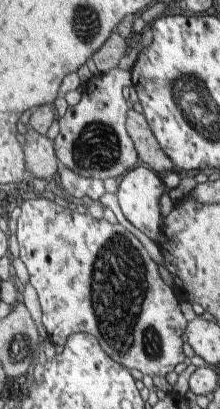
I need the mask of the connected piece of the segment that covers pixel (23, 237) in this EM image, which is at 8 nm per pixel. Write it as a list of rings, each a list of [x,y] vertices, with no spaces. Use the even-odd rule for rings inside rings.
[[[47,198],[29,199],[27,201],[18,201],[21,207],[21,214],[17,222],[16,236],[20,248],[20,258],[29,272],[29,282],[35,288],[42,310],[42,322],[45,326],[51,342],[60,351],[67,342],[69,335],[77,333],[92,334],[101,344],[101,348],[112,358],[114,362],[122,364],[126,369],[139,370],[143,374],[151,376],[165,377],[169,372],[175,370],[175,366],[179,362],[184,362],[185,353],[183,353],[182,336],[187,328],[187,320],[181,310],[179,310],[179,302],[175,300],[173,290],[163,281],[159,272],[159,265],[153,261],[149,253],[141,244],[139,239],[132,234],[127,228],[120,223],[111,224],[106,219],[95,219],[88,212],[81,214],[76,210],[64,208],[55,201]]]

